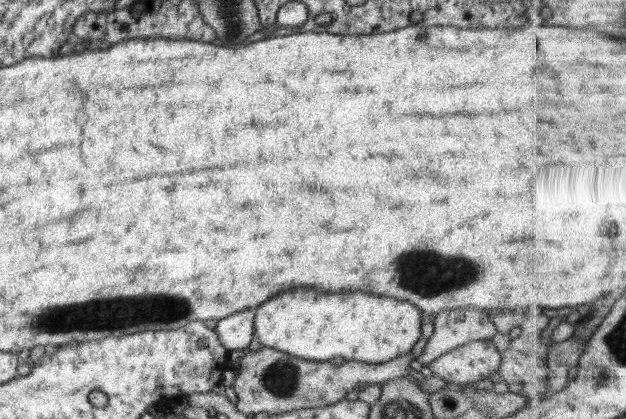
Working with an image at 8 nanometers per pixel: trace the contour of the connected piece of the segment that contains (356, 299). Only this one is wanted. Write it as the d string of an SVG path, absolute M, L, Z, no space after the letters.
M292 288L259 304L254 311L253 327L260 344L309 361L344 358L368 364L384 363L411 352L421 336L422 311L415 304L364 292L324 294L312 288Z

